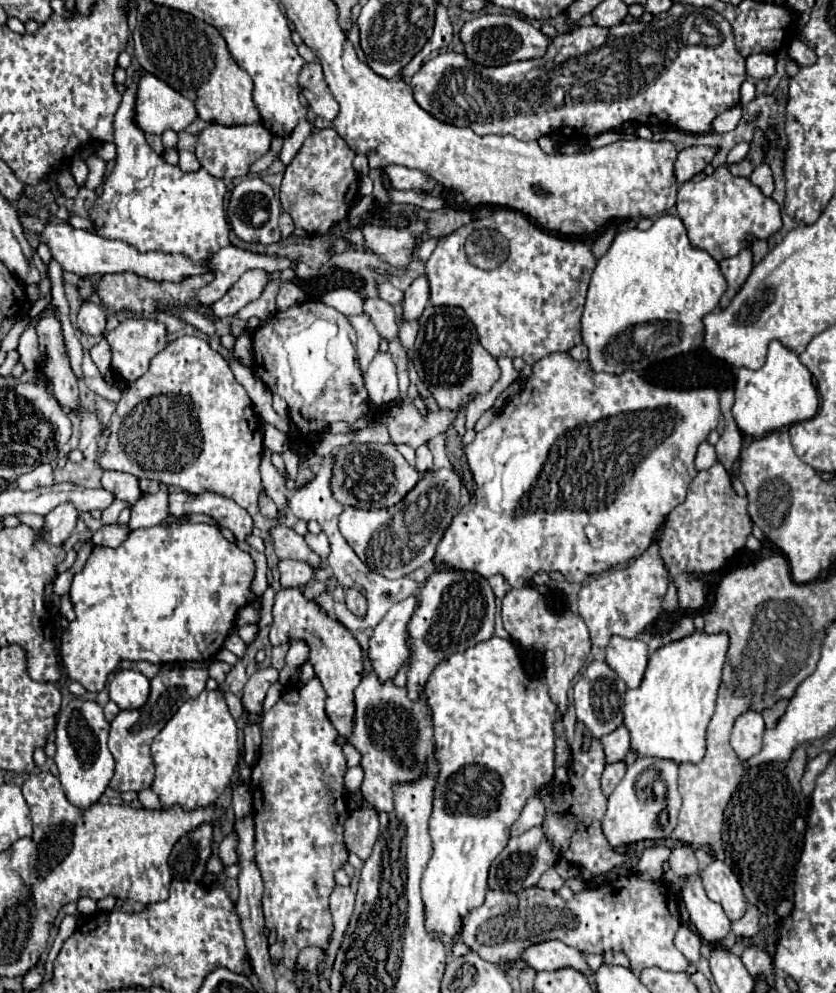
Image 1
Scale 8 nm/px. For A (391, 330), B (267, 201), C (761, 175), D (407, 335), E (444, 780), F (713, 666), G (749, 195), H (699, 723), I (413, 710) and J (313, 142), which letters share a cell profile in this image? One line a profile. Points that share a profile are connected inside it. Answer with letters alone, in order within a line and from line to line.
A
B
C
D
E
F H
G
I
J

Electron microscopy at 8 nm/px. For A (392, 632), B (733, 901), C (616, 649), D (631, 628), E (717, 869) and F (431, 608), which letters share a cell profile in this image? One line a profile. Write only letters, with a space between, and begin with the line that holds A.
A
B E
C
D
F

